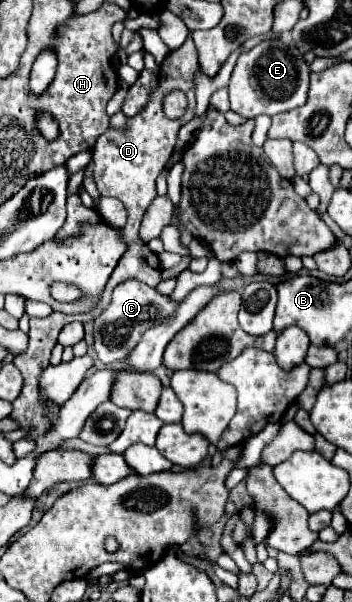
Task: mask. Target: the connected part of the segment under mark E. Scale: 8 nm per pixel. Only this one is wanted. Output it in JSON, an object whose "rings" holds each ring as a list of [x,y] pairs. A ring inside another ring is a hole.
{"rings":[[[263,40],[255,48],[243,52],[235,64],[229,82],[231,110],[243,118],[255,118],[259,114],[275,116],[279,112],[293,110],[307,102],[309,92],[309,64],[295,46],[287,46],[281,40]],[[253,74],[253,88],[251,88]]]}

